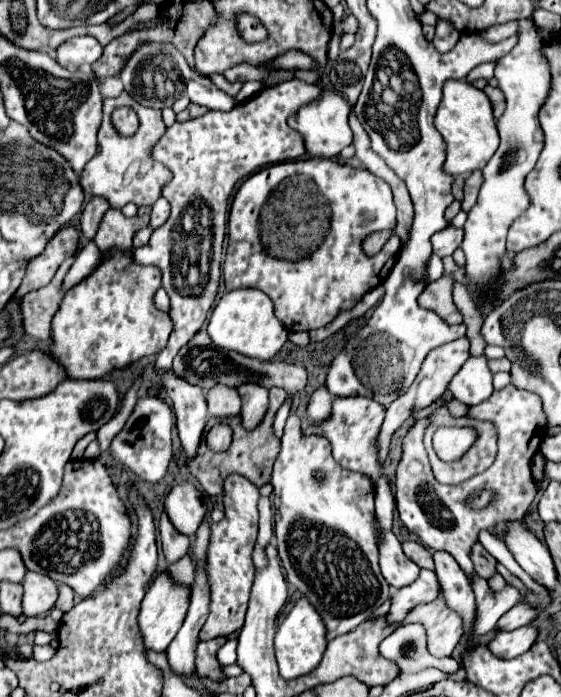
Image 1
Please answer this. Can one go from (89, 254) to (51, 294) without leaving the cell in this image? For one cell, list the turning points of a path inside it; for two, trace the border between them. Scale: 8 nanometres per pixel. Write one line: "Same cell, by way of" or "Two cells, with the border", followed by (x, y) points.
Two cells, with the border (64, 293), (62, 293), (61, 290), (62, 283), (64, 277), (67, 275), (67, 272), (69, 271), (69, 268), (73, 265), (74, 257)

